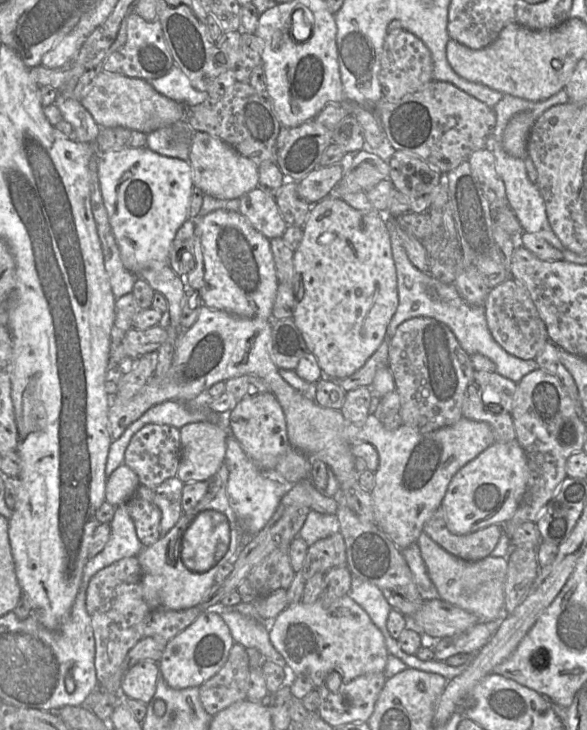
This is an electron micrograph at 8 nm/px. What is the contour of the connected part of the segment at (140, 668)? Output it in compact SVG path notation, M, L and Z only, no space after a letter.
M142 660L125 673L121 689L127 697L148 704L156 692L158 678L158 664L152 660Z

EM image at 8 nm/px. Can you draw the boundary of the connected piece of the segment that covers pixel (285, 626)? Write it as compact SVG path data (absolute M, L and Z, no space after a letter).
M347 594L337 599L317 598L311 604L301 601L289 604L272 622L264 625L269 632L270 642L282 655L294 675L309 677L315 688L325 684L327 675L332 671L340 674L343 683L348 683L359 676L385 670L389 652L383 634L369 615Z

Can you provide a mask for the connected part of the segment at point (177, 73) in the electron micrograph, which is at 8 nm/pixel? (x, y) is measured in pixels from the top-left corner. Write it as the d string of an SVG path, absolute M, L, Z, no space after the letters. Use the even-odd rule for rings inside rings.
M177 65L165 76L147 81L158 93L181 103L186 109L209 99L207 92L199 91L192 86L188 76Z

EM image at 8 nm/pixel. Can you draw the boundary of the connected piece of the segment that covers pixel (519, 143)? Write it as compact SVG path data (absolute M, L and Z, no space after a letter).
M520 112L511 118L502 137L506 153L515 158L528 158L527 142L534 123L530 112Z

